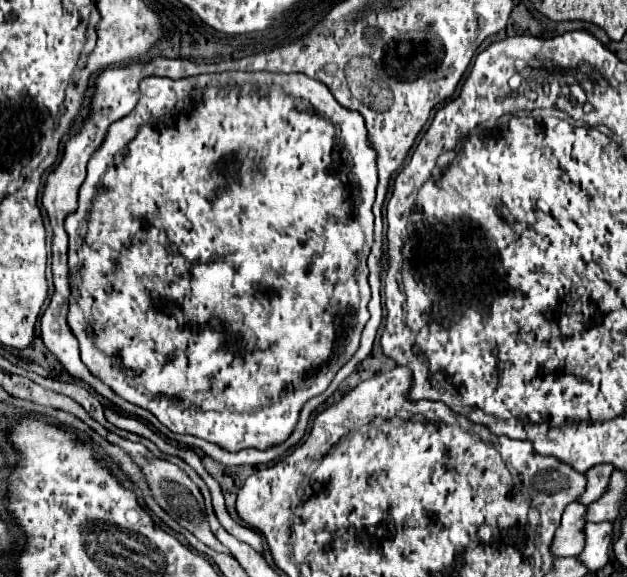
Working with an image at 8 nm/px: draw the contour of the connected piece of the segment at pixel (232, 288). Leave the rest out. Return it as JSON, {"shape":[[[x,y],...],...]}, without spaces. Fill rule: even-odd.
{"shape":[[[231,72],[225,76],[201,74],[193,78],[181,78],[181,80],[169,80],[169,78],[157,76],[157,78],[141,80],[139,88],[141,88],[141,96],[137,106],[131,110],[131,114],[127,114],[125,118],[109,126],[105,134],[105,142],[101,144],[101,150],[97,150],[97,154],[93,154],[93,158],[89,160],[87,178],[79,190],[79,210],[67,216],[65,220],[65,230],[69,234],[69,280],[73,286],[73,294],[69,297],[67,322],[75,338],[79,340],[81,360],[85,362],[85,366],[89,366],[89,370],[97,378],[101,378],[107,386],[111,386],[121,398],[153,412],[155,418],[161,424],[165,424],[171,432],[191,434],[207,442],[215,442],[229,452],[237,452],[243,448],[265,450],[289,438],[289,434],[293,432],[299,420],[301,406],[309,398],[321,394],[335,378],[335,372],[351,358],[351,352],[355,352],[351,350],[353,346],[349,346],[351,342],[349,336],[357,326],[361,326],[359,318],[365,318],[365,322],[369,320],[367,302],[371,298],[371,292],[367,284],[369,272],[365,262],[373,244],[371,206],[375,200],[375,186],[378,184],[375,150],[367,142],[365,122],[361,114],[343,108],[333,98],[333,94],[325,84],[305,78],[305,74]],[[349,162],[353,166],[353,178],[357,178],[357,210],[355,210],[353,194],[349,190],[349,172],[351,172]],[[339,306],[351,306],[351,310],[347,310],[347,316],[345,314],[339,316],[341,320],[335,318]]]}

